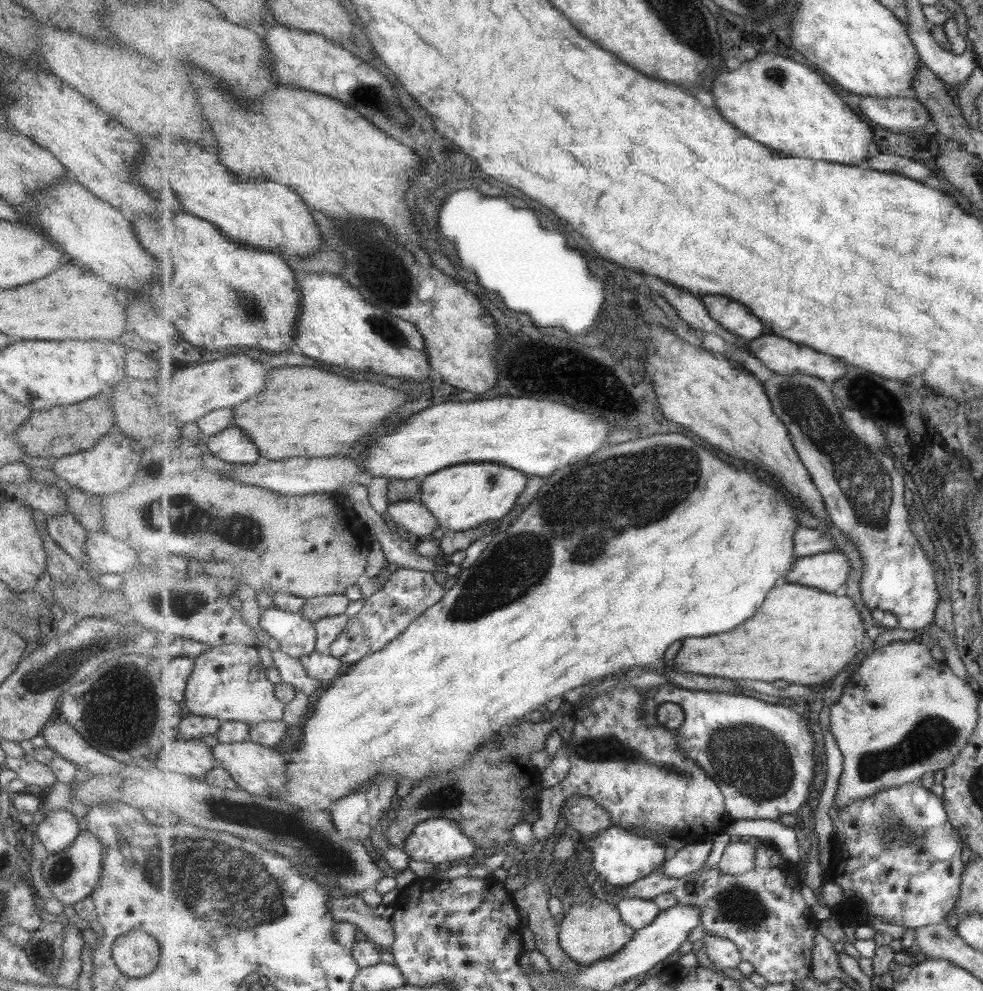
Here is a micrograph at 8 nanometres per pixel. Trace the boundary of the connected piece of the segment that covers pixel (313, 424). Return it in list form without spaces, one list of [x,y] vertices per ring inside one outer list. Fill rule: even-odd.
[[[280,366],[272,369],[265,390],[251,396],[245,404],[234,406],[232,424],[242,428],[258,446],[263,461],[278,461],[291,457],[306,459],[336,457],[337,452],[353,448],[353,442],[373,434],[373,430],[399,406],[407,400],[405,392],[395,392],[393,388],[371,384],[371,382],[353,382],[337,374],[323,372],[319,368],[301,368],[301,366]]]

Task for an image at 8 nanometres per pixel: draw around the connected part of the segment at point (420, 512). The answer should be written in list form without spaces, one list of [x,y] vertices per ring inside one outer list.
[[[417,498],[391,504],[388,514],[396,525],[407,529],[411,535],[431,535],[435,528],[440,527],[437,517]]]

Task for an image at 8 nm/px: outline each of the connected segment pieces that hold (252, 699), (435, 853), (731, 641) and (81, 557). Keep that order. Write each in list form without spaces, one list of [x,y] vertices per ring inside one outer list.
[[[222,645],[213,647],[196,659],[194,671],[189,677],[186,688],[186,699],[183,705],[187,713],[199,716],[218,718],[224,721],[243,721],[251,723],[267,722],[283,718],[285,703],[276,697],[276,684],[269,680],[269,674],[263,664],[256,647],[246,645]]]
[[[439,817],[420,822],[404,851],[411,860],[439,864],[469,858],[477,848],[456,820]]]
[[[780,583],[769,592],[763,608],[746,620],[733,632],[722,632],[719,636],[693,638],[683,640],[681,652],[673,660],[674,672],[682,675],[703,674],[703,676],[719,676],[733,680],[785,680],[790,684],[823,684],[829,678],[834,679],[866,646],[868,640],[865,634],[865,624],[859,610],[853,605],[853,600],[820,589],[804,585]]]
[[[57,514],[46,516],[46,534],[73,560],[79,563],[79,566],[85,566],[85,542],[87,540],[87,532],[77,523],[77,520],[69,514]]]

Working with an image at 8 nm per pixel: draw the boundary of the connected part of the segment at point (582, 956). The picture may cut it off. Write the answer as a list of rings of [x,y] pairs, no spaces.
[[[594,896],[591,900],[573,904],[559,923],[561,927],[560,945],[575,962],[585,966],[591,966],[621,952],[634,939],[637,931],[625,924],[620,909],[615,904]]]

